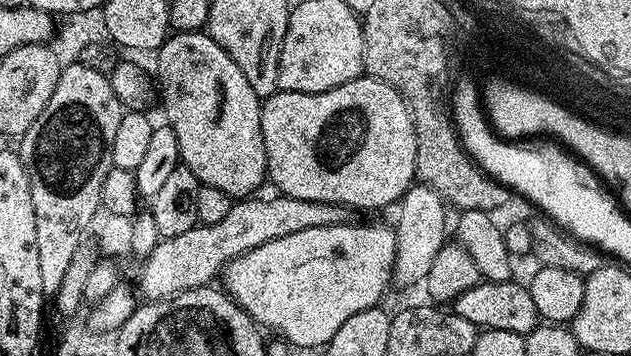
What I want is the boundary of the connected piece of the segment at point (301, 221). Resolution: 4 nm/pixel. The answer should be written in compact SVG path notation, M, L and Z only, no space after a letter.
M288 194L292 196L272 196L269 200L256 200L257 198L240 198L232 203L230 206L230 210L227 211L226 218L223 218L222 222L217 222L214 225L204 225L197 223L195 228L191 228L190 230L186 230L186 234L178 234L174 238L170 238L169 240L161 239L159 244L154 246L154 250L149 254L149 256L143 257L142 263L144 264L140 268L140 292L139 295L143 297L145 301L149 300L165 300L166 298L170 298L171 296L176 296L179 292L185 292L186 290L190 290L191 288L202 288L213 283L212 280L221 275L221 272L224 269L225 264L228 264L234 258L238 258L242 254L246 254L250 250L254 250L258 246L262 246L266 242L270 242L274 238L286 238L286 234L294 234L298 230L310 230L314 226L322 226L323 224L343 224L345 221L349 219L348 212L349 209L345 207L344 204L330 204L321 199L318 200L303 200L301 196L298 194Z

